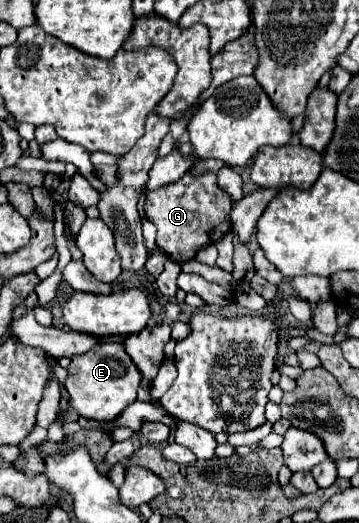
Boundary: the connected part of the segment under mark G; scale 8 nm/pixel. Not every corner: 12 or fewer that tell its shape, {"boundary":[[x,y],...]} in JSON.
{"boundary":[[215,172],[145,192],[157,246],[177,264],[231,230]]}

